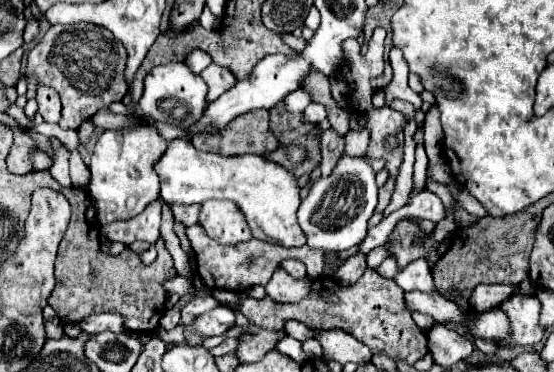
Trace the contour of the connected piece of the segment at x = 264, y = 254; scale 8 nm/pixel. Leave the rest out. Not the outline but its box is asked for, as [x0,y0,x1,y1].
[186,224,324,292]

